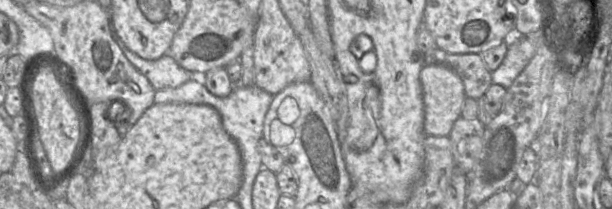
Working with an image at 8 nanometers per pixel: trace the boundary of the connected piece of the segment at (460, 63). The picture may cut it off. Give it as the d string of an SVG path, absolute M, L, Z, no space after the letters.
M436 48L423 59L424 65L441 64L451 68L462 80L466 97L478 100L492 85L491 72L479 54L451 54Z

